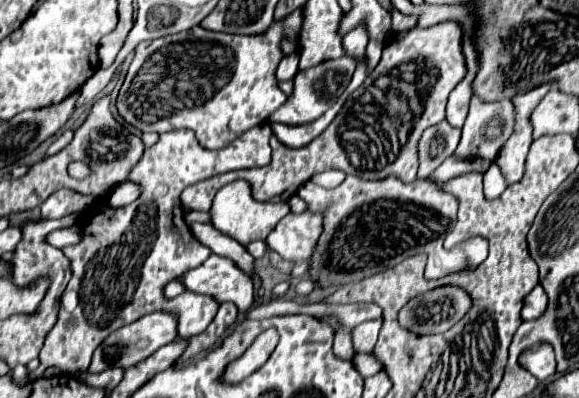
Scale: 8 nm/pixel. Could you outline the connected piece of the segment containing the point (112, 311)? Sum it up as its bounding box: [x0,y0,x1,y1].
[30,124,272,380]

